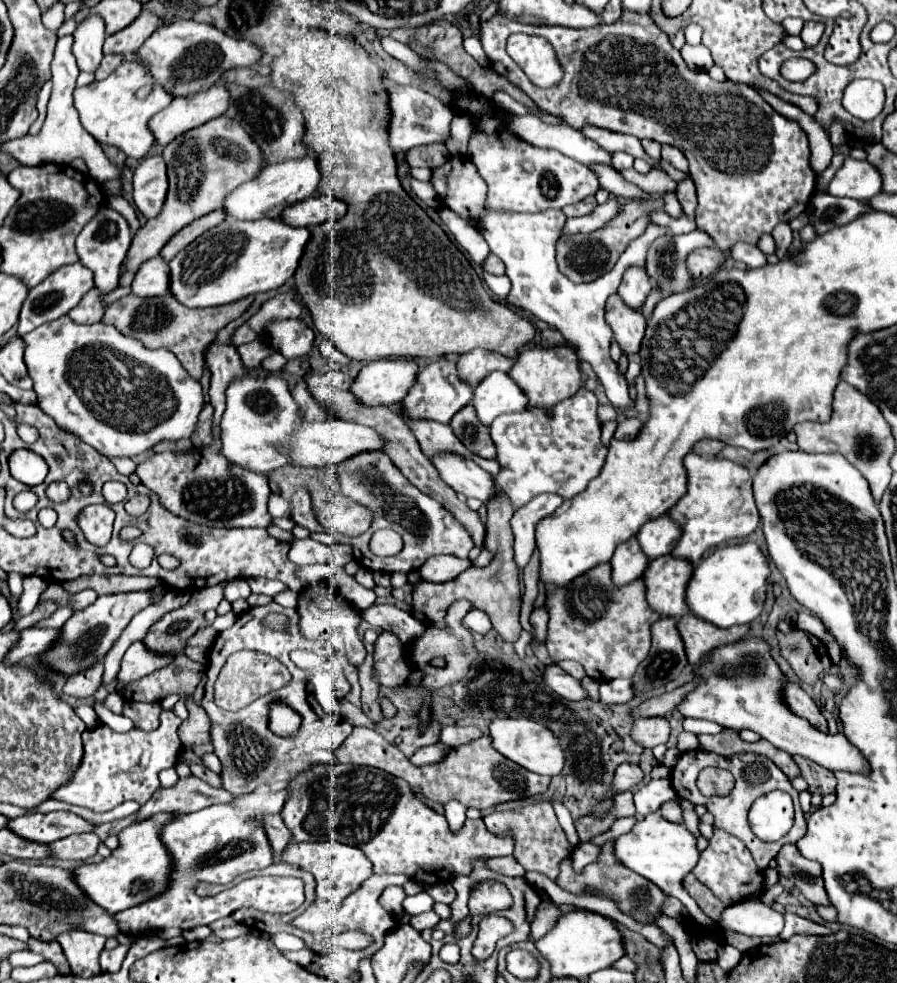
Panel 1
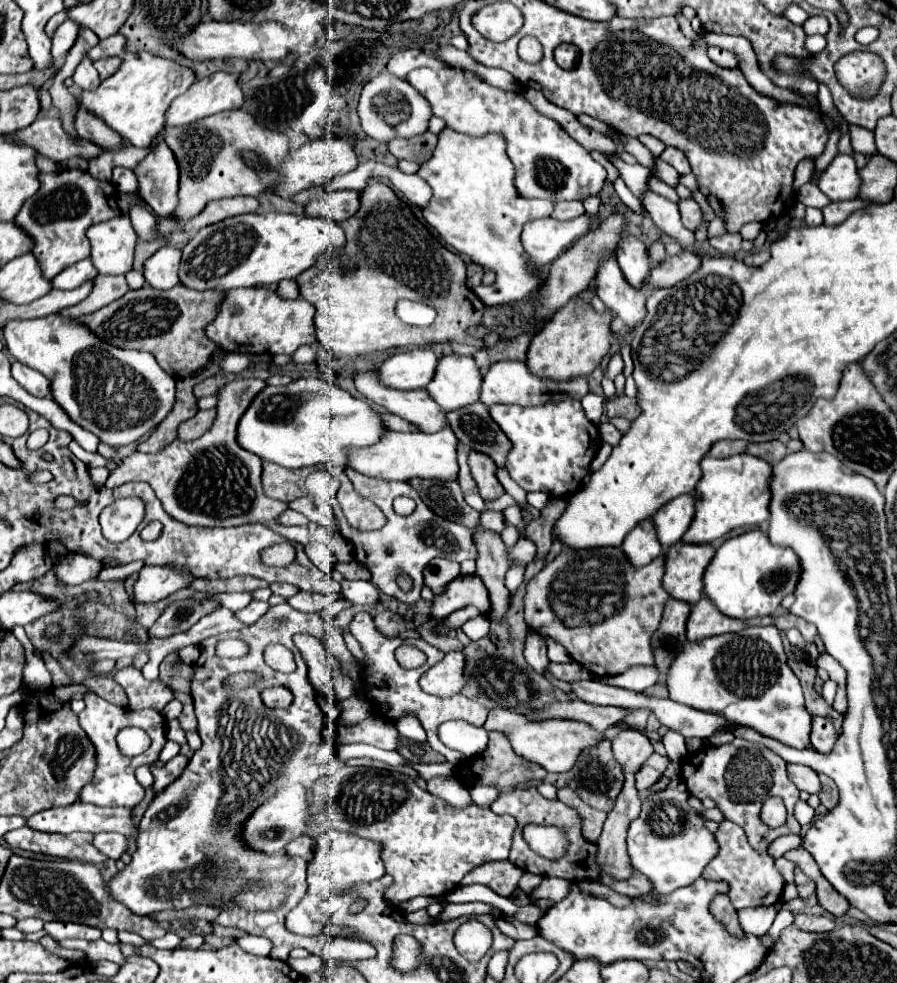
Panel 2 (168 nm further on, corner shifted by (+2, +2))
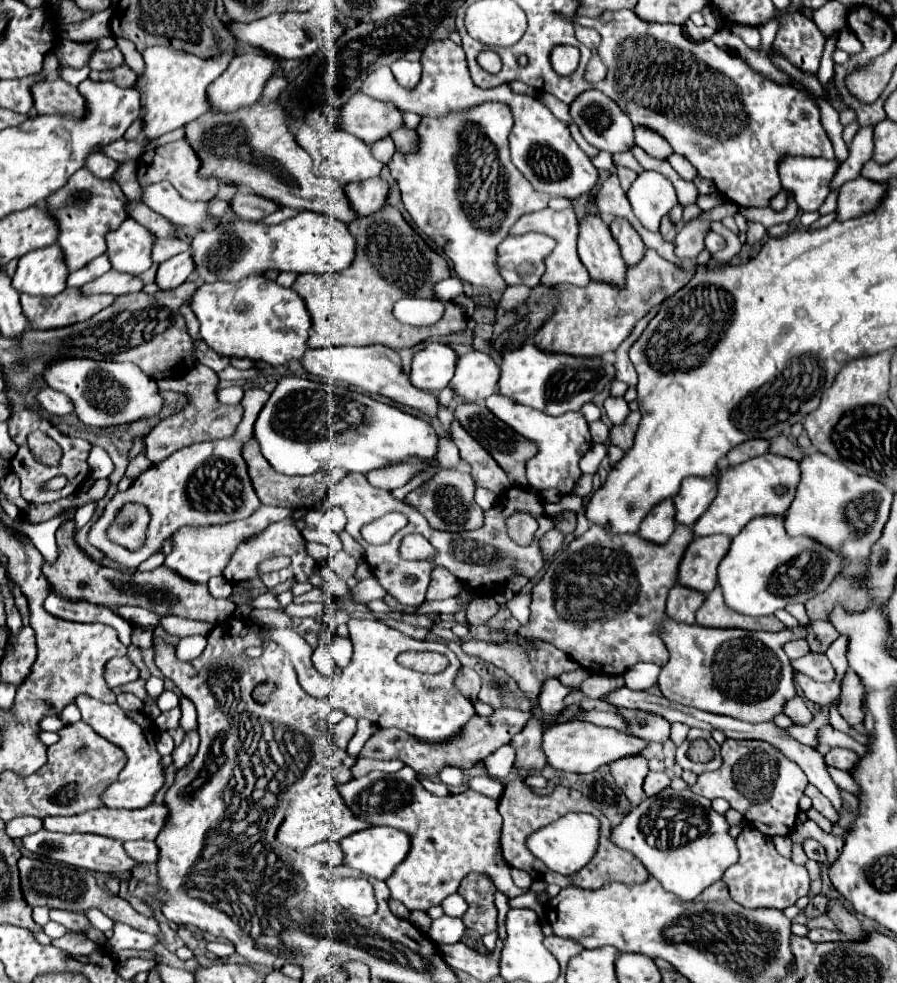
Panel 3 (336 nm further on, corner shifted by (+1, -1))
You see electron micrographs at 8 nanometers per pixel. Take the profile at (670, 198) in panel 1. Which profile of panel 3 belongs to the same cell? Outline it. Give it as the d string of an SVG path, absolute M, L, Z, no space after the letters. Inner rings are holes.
M585 91L585 95L579 95L577 101L571 105L571 117L575 125L581 129L581 135L591 143L593 147L609 153L625 153L635 147L633 139L633 123L629 117L621 113L617 103L613 103L607 95L601 95L601 91Z

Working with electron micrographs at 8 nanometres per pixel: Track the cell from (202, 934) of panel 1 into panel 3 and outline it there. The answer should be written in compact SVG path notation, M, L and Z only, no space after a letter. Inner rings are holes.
M115 923L115 935L107 941L107 947L111 951L119 951L119 949L153 949L159 941L155 935L147 935L141 931L131 929L129 925L123 923Z

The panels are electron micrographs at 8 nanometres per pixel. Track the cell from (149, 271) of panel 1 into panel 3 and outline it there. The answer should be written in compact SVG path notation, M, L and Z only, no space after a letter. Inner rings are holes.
M185 251L185 253L179 253L179 255L175 255L159 265L155 283L159 285L159 289L175 289L183 281L187 281L187 277L191 273L193 273L191 251Z

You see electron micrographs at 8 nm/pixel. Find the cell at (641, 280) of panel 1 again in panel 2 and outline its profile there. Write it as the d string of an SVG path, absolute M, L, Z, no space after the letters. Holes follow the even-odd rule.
M624 236L616 246L616 260L626 280L634 288L642 288L642 282L650 272L650 260L648 260L646 246L634 236Z

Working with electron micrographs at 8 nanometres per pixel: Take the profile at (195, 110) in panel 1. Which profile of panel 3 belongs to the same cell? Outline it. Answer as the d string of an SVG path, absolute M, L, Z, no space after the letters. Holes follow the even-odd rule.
M253 49L251 53L243 53L243 55L233 57L229 67L207 87L209 109L217 111L217 113L233 113L241 107L249 107L249 105L257 103L267 79L275 73L275 69L277 69L277 59L265 55L259 49Z

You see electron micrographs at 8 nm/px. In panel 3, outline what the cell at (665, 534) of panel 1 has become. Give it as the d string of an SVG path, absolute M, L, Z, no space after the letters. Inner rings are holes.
M715 477L711 479L685 479L681 491L673 497L675 521L691 527L703 511L707 511L709 501L715 497Z

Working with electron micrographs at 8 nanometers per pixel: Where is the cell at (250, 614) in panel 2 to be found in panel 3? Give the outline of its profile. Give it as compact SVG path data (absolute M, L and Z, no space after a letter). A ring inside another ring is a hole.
M303 603L303 605L287 605L285 609L281 607L283 613L287 615L293 615L293 617L315 617L315 615L321 615L325 611L325 607L321 603Z

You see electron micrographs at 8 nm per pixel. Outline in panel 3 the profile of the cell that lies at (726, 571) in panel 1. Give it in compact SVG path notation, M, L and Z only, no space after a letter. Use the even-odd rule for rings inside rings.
M757 517L749 521L743 531L731 539L731 547L723 561L719 563L719 587L723 589L725 605L737 613L763 617L771 615L777 609L785 609L789 603L807 603L811 597L819 595L829 587L829 583L839 575L843 555L833 555L833 551L825 551L819 543L813 543L805 537L789 537L783 529L783 517Z

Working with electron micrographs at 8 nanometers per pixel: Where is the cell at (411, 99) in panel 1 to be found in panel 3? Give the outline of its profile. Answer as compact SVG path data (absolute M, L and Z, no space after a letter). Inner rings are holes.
M355 93L341 109L341 127L365 143L375 143L403 127L403 111L391 103Z

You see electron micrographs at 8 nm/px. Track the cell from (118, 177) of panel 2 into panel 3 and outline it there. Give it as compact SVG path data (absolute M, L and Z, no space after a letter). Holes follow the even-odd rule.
M161 181L151 187L143 187L141 191L143 191L141 201L175 225L199 227L199 223L207 219L209 203L203 203L203 201L191 203L181 199L181 195L175 191L171 183Z

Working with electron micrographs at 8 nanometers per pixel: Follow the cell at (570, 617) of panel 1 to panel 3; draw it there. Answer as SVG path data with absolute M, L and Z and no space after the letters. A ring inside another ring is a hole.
M591 525L585 535L573 539L553 557L545 575L531 589L531 621L519 633L553 643L583 669L597 675L623 675L631 665L643 661L663 667L667 663L667 647L657 631L661 631L665 619L667 595L677 583L681 555L691 539L689 527L677 527L665 545L651 545L637 535L609 535L603 527Z

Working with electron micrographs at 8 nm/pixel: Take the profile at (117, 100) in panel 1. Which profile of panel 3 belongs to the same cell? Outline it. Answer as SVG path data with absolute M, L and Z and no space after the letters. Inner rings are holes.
M147 47L141 55L145 61L145 69L137 77L133 89L137 89L141 95L139 119L143 123L145 139L157 139L159 135L179 129L185 123L207 113L209 107L205 99L205 87L215 81L233 59L233 53L223 53L217 59L199 59L173 47Z

